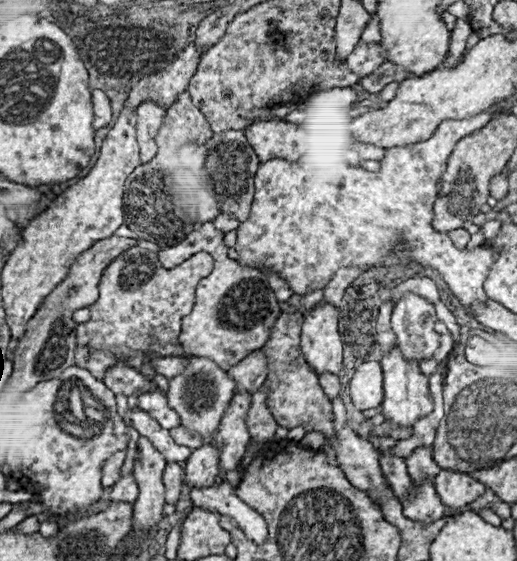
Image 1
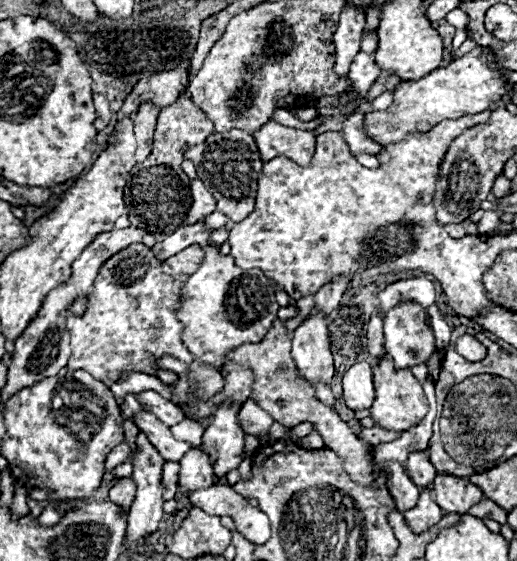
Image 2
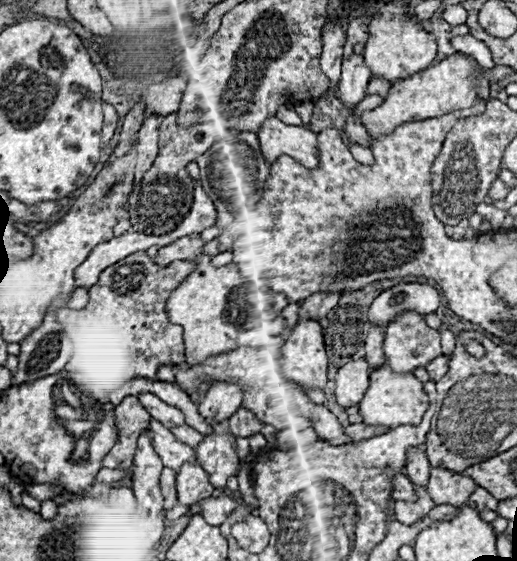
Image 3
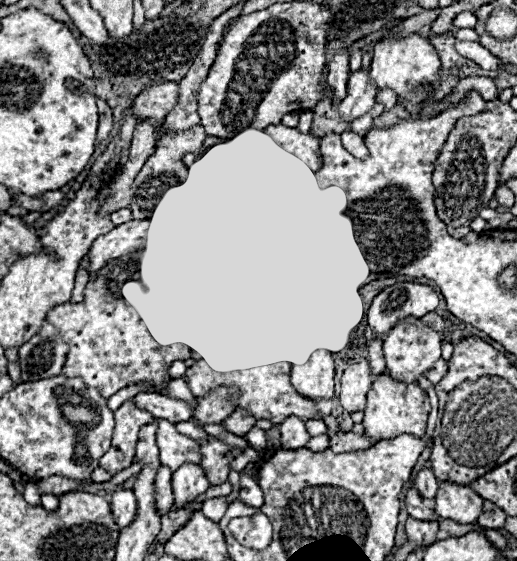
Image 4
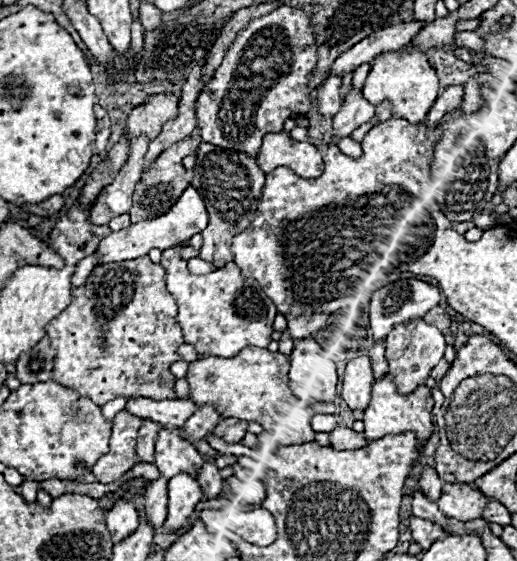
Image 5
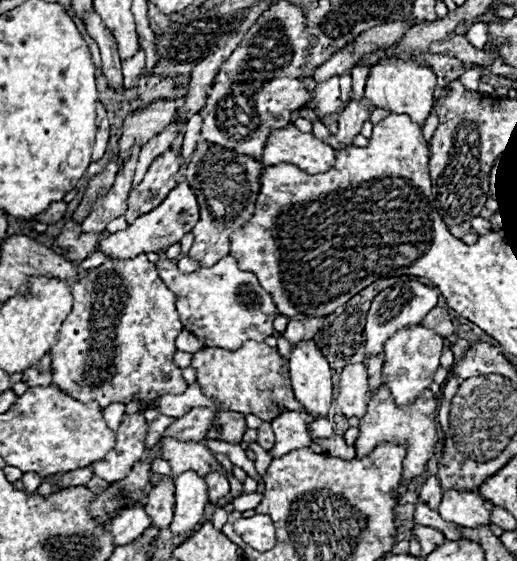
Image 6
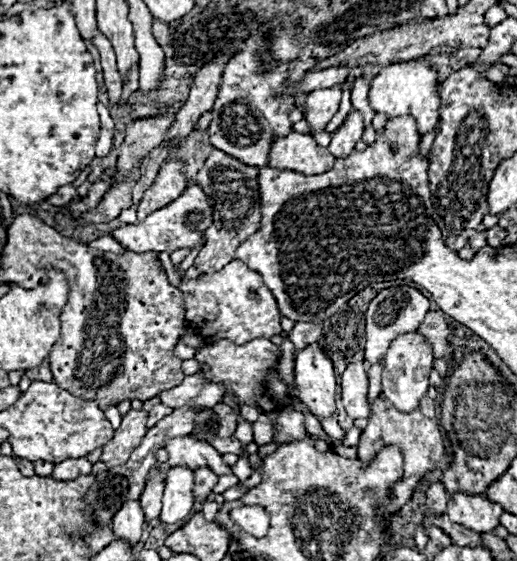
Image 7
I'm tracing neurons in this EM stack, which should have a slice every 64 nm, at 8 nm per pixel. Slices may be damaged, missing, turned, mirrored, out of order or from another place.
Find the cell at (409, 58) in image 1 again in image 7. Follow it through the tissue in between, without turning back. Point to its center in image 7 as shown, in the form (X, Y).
(406, 88)

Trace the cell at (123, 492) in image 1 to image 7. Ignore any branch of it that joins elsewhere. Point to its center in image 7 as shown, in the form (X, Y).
(129, 522)

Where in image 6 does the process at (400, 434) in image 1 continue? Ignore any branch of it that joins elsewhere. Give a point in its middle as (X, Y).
(336, 447)

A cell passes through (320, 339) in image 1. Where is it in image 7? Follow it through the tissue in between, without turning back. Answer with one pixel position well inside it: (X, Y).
(315, 377)

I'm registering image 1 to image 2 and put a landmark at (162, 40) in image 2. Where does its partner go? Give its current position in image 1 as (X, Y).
(161, 41)

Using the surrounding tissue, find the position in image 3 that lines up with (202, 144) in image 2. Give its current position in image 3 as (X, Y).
(207, 149)

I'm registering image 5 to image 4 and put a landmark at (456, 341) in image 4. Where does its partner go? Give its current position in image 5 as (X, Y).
(459, 336)

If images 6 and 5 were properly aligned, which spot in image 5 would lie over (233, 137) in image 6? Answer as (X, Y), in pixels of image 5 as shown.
(234, 143)

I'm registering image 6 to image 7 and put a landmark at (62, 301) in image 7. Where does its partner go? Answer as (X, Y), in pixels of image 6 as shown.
(62, 313)

